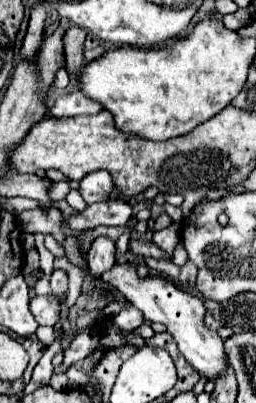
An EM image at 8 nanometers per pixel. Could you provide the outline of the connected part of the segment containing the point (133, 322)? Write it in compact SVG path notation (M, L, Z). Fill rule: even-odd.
M130 306L124 312L120 312L118 316L114 316L114 326L120 328L122 332L130 332L130 330L138 328L142 324L142 320L144 320L144 314L138 308Z

